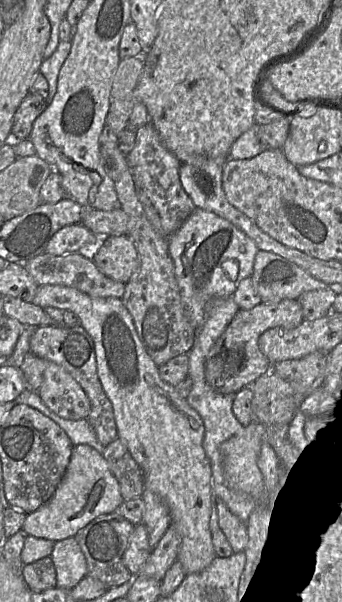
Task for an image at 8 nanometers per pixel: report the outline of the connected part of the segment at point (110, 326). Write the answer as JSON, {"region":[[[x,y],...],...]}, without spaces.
{"region":[[[62,285],[39,286],[32,301],[41,308],[54,307],[72,311],[80,319],[80,325],[93,339],[97,361],[98,378],[113,406],[119,438],[128,448],[131,456],[141,468],[144,488],[155,493],[168,507],[170,524],[181,536],[176,561],[179,561],[186,575],[198,573],[215,559],[210,531],[212,506],[212,473],[209,459],[203,448],[204,424],[199,414],[159,375],[159,367],[153,362],[139,339],[133,319],[119,298],[95,298],[75,288]]]}

